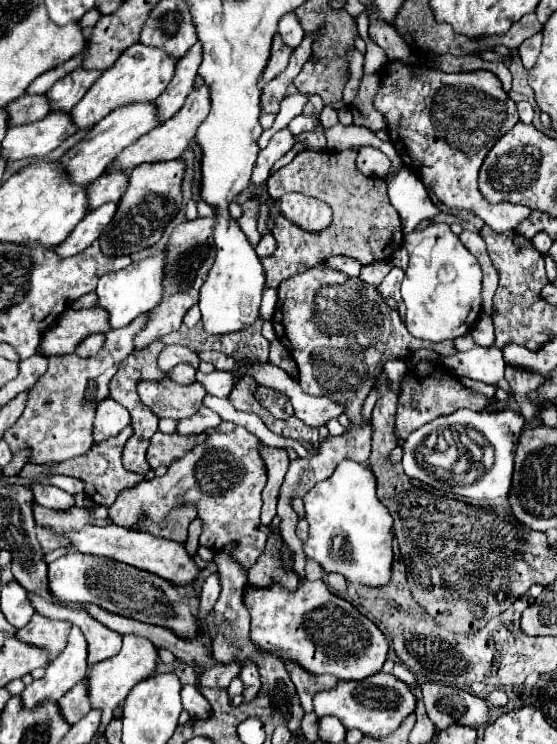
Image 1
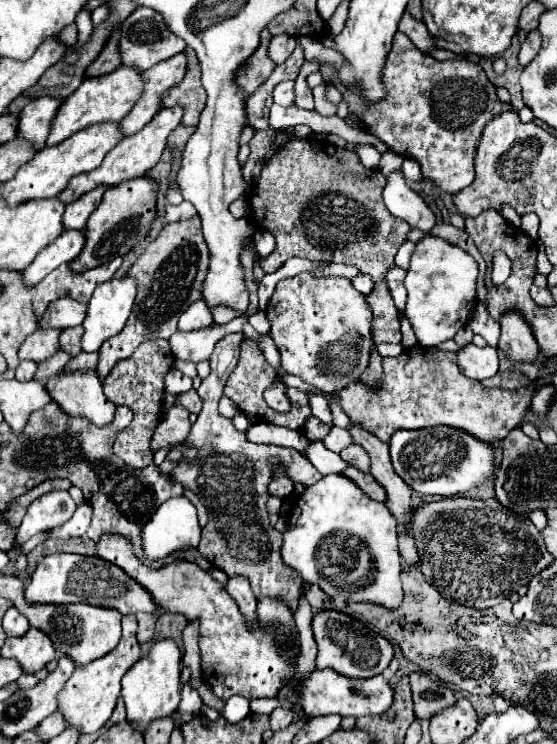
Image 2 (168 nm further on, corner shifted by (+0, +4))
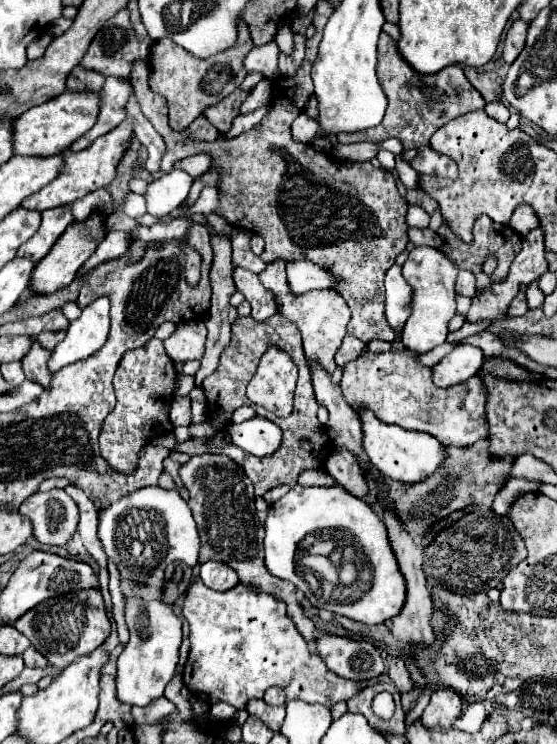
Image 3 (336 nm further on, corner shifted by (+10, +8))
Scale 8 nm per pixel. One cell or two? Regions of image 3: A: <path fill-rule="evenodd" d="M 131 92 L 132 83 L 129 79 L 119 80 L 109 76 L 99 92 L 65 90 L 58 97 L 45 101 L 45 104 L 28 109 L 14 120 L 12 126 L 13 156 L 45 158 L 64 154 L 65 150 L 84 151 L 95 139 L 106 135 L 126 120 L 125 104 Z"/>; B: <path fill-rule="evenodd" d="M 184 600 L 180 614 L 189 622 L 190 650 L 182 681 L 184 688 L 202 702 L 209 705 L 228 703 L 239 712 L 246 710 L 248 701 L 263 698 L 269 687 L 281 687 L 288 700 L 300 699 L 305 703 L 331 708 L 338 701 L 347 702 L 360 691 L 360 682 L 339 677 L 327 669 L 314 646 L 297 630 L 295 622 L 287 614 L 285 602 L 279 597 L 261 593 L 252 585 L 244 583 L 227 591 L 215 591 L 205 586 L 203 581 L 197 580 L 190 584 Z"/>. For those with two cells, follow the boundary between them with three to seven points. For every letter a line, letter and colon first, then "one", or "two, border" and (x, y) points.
A: two, border (98, 92), (99, 103), (93, 124), (68, 147), (69, 149)
B: one

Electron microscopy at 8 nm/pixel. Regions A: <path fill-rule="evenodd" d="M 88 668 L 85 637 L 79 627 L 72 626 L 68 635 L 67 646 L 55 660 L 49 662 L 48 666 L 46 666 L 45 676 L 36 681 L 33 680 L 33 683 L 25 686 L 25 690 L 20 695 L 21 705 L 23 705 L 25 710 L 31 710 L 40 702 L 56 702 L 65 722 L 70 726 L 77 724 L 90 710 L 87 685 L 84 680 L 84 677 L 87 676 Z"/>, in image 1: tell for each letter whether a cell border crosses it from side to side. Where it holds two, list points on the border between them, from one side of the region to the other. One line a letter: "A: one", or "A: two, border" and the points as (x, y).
A: two, border (83, 680), (77, 682), (56, 702)

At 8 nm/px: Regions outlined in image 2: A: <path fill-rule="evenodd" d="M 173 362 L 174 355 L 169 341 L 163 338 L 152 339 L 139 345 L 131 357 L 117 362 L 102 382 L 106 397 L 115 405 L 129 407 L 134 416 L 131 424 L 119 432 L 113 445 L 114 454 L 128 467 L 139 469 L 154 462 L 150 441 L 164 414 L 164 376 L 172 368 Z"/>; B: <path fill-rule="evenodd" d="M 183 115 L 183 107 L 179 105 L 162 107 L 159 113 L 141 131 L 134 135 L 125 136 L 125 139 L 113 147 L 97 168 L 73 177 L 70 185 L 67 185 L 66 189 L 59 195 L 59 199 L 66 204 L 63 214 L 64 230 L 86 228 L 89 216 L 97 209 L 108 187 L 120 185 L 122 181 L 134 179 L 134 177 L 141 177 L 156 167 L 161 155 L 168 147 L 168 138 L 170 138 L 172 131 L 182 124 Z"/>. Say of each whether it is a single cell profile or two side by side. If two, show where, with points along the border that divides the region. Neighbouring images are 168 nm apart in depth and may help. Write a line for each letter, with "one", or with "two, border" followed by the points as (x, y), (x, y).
A: one
B: two, border (108, 186), (101, 184), (66, 204)

